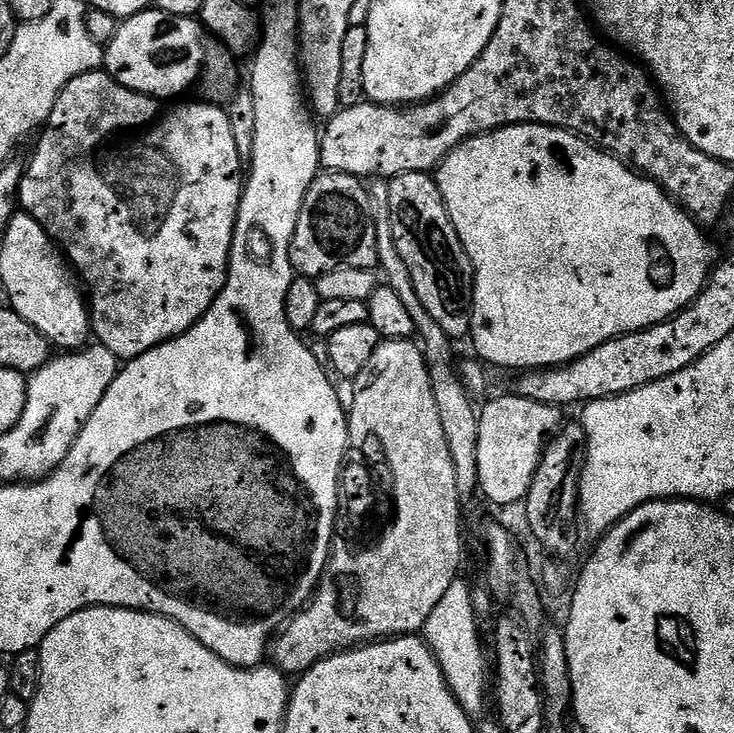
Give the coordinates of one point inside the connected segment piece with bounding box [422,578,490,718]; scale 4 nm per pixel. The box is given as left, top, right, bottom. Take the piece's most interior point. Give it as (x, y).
(450, 633)

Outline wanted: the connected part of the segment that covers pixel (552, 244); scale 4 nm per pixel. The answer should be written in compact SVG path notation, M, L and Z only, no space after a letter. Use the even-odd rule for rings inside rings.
M509 124L507 128L499 128L497 132L484 132L480 136L471 136L466 143L458 145L439 166L434 176L435 182L440 187L440 193L444 199L444 205L448 207L448 217L452 220L454 230L466 250L468 260L472 264L472 327L470 329L470 341L476 347L476 352L485 365L497 364L500 368L520 368L519 370L535 370L537 368L555 368L562 364L569 364L571 360L576 360L584 356L590 350L602 346L606 341L613 340L615 336L624 336L627 332L640 332L644 328L649 328L655 324L662 324L666 320L671 320L673 316L680 313L683 308L688 307L698 299L708 283L708 277L714 267L712 260L712 244L708 241L708 236L703 227L693 220L663 188L659 188L653 180L647 176L640 175L639 172L628 167L627 164L617 160L611 152L605 152L596 147L595 144L587 141L575 132L568 132L564 128L551 128L548 124Z

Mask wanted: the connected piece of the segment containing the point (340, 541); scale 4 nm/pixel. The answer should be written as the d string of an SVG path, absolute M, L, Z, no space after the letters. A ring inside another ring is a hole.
M348 440L344 465L340 467L340 497L332 526L331 543L339 547L373 543L379 540L381 534L393 529L399 516L400 499L396 493L396 484L384 484L384 480L372 472L372 460L364 460L364 452L356 448L356 440Z

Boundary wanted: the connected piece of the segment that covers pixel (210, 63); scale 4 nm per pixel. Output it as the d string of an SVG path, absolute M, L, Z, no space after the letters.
M147 10L125 19L115 29L112 40L104 48L104 63L109 76L113 76L122 86L143 96L154 96L161 102L173 98L184 98L187 92L196 91L201 101L224 102L237 91L237 61L205 30L196 18L174 18L165 12Z

